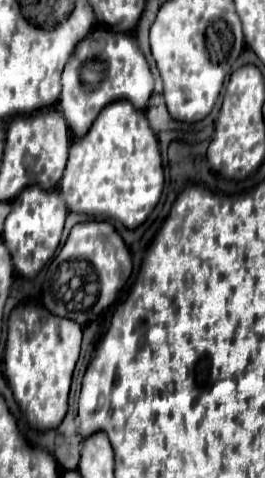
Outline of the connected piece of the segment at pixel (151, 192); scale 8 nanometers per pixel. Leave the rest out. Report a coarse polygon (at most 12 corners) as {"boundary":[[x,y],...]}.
{"boundary":[[103,107],[71,143],[75,213],[141,225],[163,191],[145,113]]}

